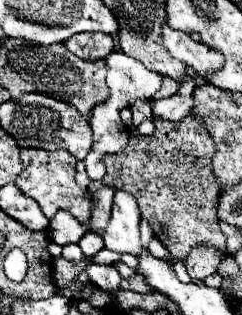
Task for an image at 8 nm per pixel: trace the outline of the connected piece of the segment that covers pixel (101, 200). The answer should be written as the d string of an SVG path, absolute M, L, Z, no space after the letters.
M110 185L100 187L92 197L94 197L94 207L92 207L92 217L94 217L94 225L86 225L86 229L94 231L94 233L104 233L108 219L110 219L110 209L112 209L112 197L114 197L116 189Z

